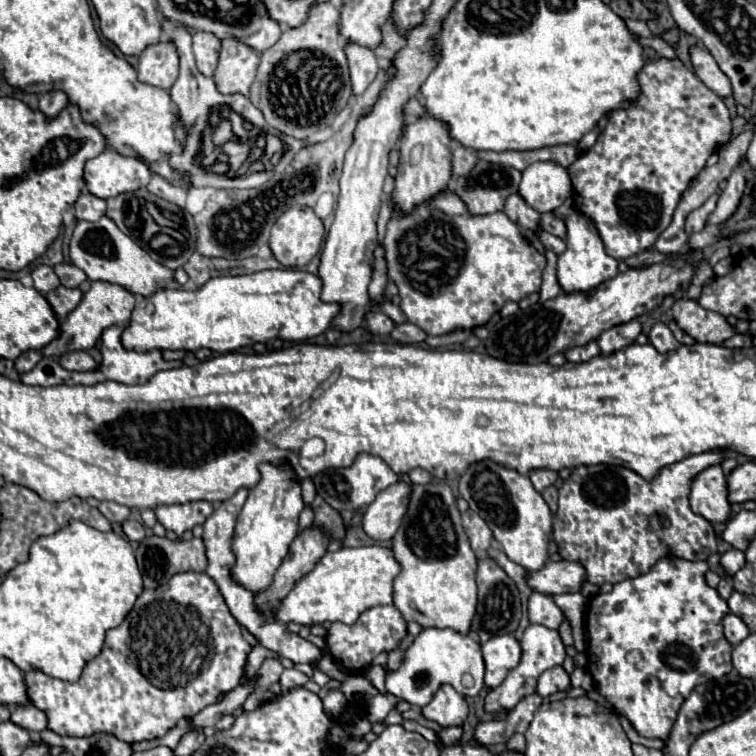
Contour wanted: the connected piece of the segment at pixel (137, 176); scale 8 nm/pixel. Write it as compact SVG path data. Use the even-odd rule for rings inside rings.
M105 149L85 163L83 179L89 193L109 199L145 187L151 179L151 171L141 159L123 157Z

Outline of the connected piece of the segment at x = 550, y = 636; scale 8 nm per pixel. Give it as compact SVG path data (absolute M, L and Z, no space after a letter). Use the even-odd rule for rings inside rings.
M529 625L521 637L521 649L523 649L523 657L521 657L521 663L509 671L507 679L491 689L491 693L485 697L485 709L495 713L495 711L507 711L511 707L515 707L515 703L519 703L519 699L535 693L535 683L537 683L537 677L551 669L551 667L557 667L565 661L567 653L565 653L565 645L561 641L561 635L559 631L555 629L549 629L549 627L543 627L543 625Z

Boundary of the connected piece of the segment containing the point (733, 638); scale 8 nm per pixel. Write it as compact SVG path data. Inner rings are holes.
M729 613L725 619L723 619L723 629L725 629L725 639L735 647L739 645L747 635L749 635L749 629L747 625L733 613Z

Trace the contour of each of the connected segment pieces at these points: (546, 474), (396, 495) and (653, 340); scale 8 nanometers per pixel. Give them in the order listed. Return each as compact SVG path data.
M533 469L533 471L529 473L529 479L533 481L533 485L535 485L537 491L543 491L545 487L549 487L549 485L555 483L557 473L551 471L551 469Z
M397 481L395 485L383 489L365 509L363 529L371 539L389 541L395 535L403 519L403 511L407 511L407 495L409 483Z
M655 323L649 331L649 343L659 351L659 353L669 353L681 347L681 343L673 337L671 329L665 323Z

